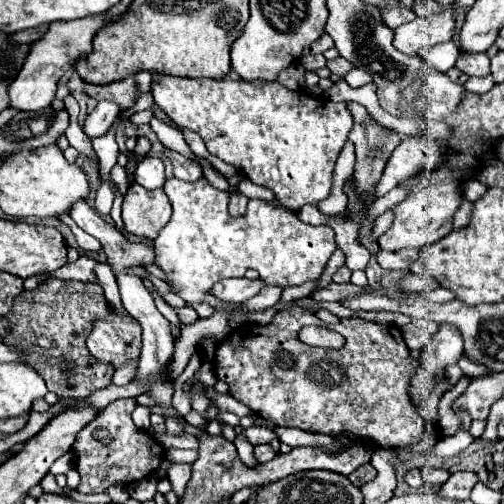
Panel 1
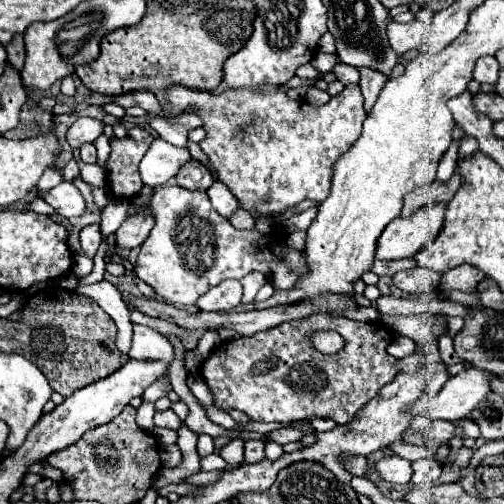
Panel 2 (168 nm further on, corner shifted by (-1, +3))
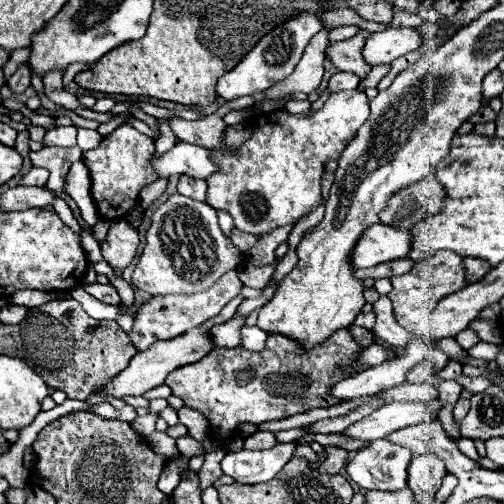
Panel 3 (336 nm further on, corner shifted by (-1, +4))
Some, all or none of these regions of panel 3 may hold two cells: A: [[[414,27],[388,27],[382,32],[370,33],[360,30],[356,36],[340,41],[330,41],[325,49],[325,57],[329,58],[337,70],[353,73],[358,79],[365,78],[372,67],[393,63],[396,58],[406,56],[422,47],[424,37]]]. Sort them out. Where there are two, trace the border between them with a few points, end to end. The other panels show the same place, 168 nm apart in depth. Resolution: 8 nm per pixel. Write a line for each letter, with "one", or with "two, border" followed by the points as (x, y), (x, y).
A: two, border (370, 33), (364, 40), (361, 55), (371, 67)

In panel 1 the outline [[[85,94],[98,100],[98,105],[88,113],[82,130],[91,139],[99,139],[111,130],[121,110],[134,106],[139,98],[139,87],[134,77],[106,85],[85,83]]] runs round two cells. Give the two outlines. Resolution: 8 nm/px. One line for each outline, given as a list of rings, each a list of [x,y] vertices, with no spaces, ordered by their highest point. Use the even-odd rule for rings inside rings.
[[[134,77],[126,78],[118,82],[106,85],[95,85],[85,83],[85,94],[96,100],[110,100],[116,103],[120,110],[128,110],[134,106],[139,98],[139,87]]]
[[[99,100],[98,105],[88,113],[82,130],[91,139],[99,139],[111,130],[111,126],[118,119],[120,107],[110,100]]]

